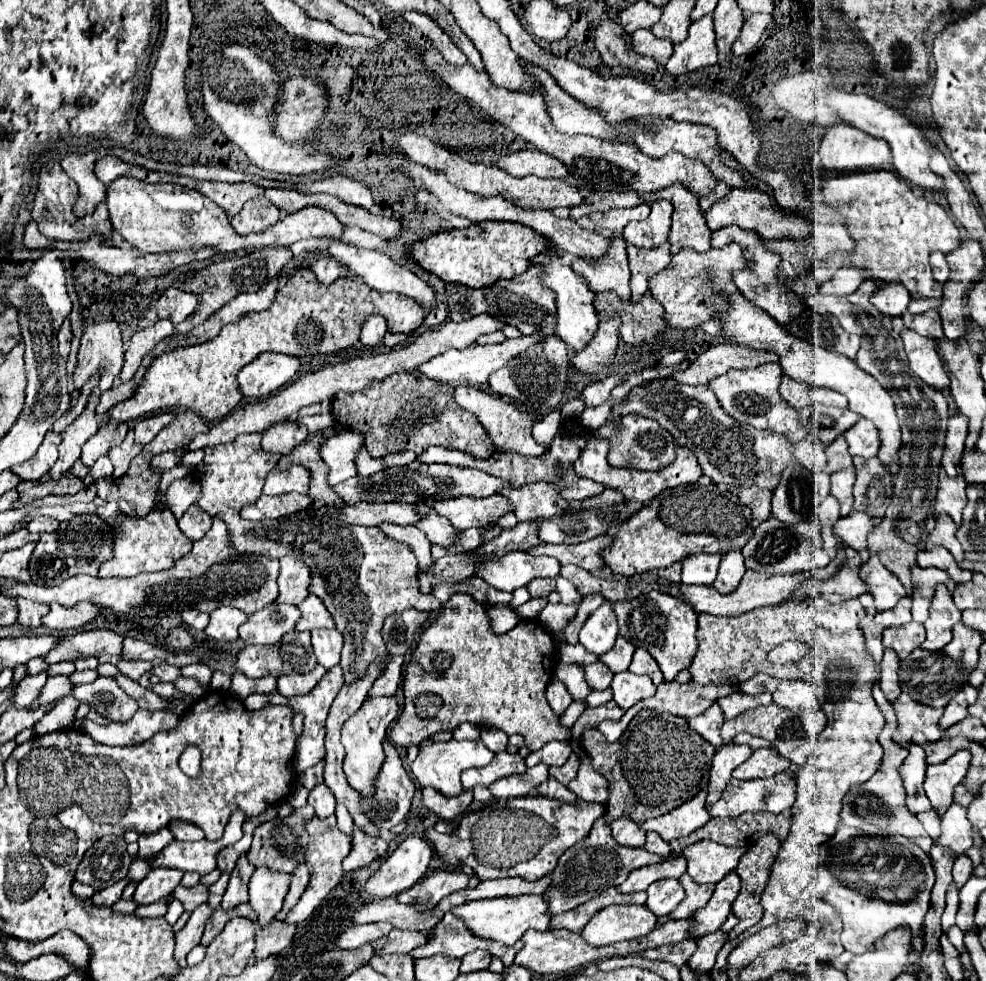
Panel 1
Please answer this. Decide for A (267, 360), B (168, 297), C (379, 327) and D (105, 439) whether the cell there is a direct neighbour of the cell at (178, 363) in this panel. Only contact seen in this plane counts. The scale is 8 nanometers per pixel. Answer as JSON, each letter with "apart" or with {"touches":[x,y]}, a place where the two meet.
{"A":{"touches":[254,359]},"B":"apart","C":{"touches":[365,320]},"D":{"touches":[118,422]}}

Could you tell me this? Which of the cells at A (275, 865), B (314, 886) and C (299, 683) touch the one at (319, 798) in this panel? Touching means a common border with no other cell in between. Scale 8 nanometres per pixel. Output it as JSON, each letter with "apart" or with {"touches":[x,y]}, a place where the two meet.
{"A":{"touches":[313,809]},"B":{"touches":[325,817]},"C":"apart"}

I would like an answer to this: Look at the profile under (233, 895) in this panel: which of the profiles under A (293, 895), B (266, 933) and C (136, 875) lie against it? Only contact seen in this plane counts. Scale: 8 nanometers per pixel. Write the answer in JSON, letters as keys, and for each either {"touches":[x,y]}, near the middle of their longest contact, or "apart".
{"A":"apart","B":"apart","C":"apart"}

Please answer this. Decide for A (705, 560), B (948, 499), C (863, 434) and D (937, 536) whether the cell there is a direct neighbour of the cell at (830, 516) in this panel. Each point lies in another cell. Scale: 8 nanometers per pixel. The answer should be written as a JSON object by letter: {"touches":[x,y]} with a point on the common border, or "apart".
{"A":"apart","B":"apart","C":"apart","D":"apart"}

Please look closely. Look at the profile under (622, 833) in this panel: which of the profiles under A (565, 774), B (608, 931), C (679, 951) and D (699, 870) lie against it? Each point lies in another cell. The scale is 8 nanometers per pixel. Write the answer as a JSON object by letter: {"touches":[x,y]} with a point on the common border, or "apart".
{"A":"apart","B":"apart","C":"apart","D":"apart"}

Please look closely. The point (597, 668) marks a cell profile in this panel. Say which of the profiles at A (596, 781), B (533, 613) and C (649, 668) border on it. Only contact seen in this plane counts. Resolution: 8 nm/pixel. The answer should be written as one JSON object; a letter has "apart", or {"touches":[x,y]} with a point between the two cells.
{"A":"apart","B":"apart","C":"apart"}

